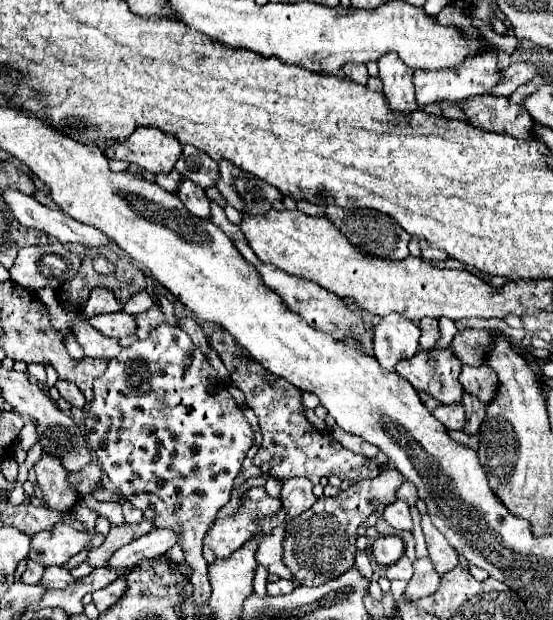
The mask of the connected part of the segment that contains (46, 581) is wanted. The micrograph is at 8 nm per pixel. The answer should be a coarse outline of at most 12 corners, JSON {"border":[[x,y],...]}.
{"border":[[64,566],[46,568],[38,586],[66,588],[74,578]]}

